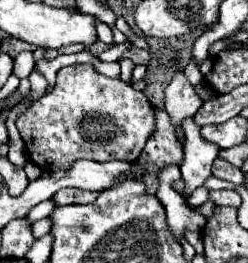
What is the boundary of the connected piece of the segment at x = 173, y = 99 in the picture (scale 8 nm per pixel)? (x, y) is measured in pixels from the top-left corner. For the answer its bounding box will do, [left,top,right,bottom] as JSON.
[164,73,202,141]

